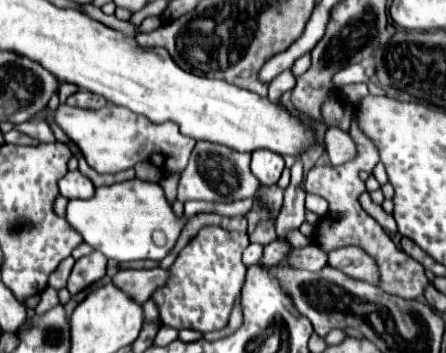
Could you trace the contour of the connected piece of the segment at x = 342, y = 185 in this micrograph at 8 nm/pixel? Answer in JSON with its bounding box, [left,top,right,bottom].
[305,107,429,298]

